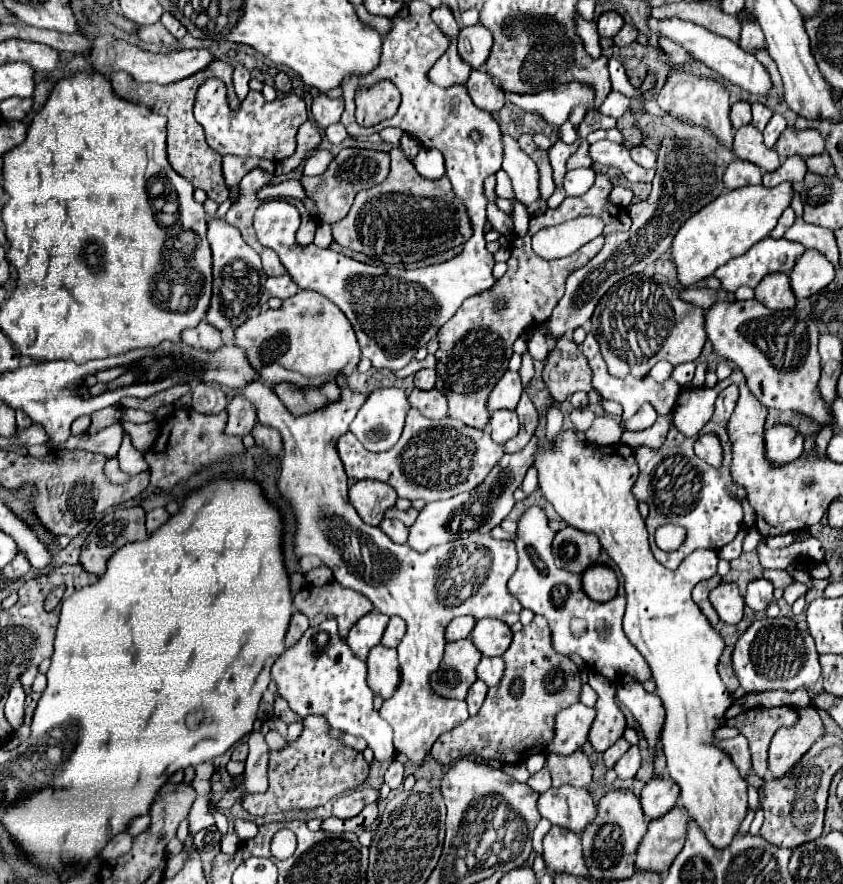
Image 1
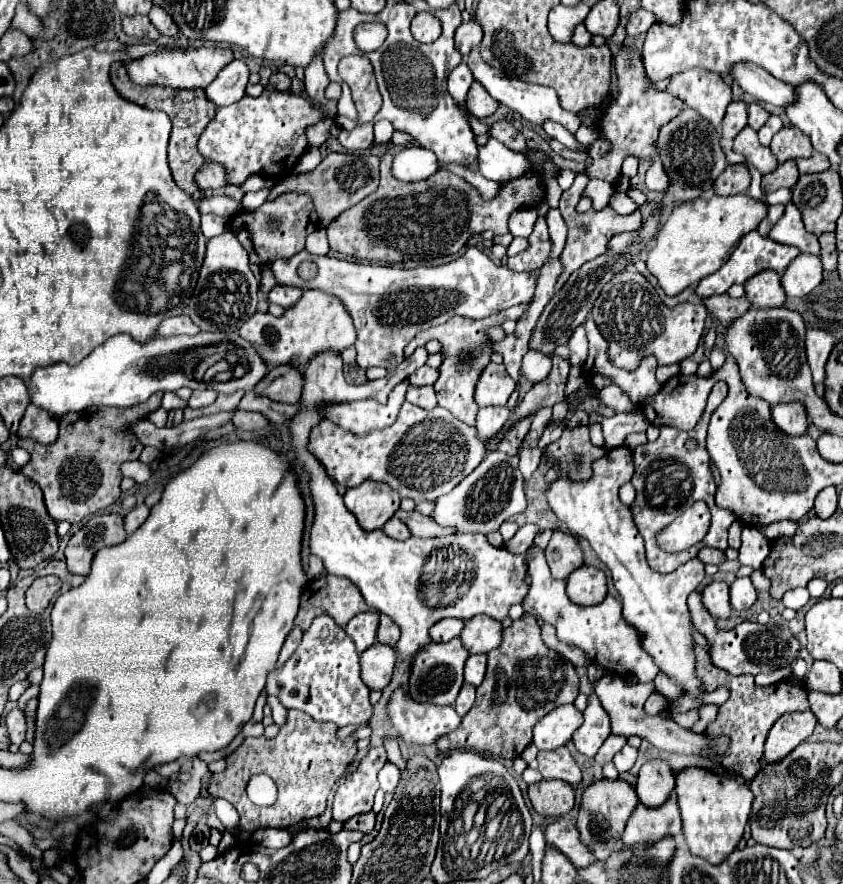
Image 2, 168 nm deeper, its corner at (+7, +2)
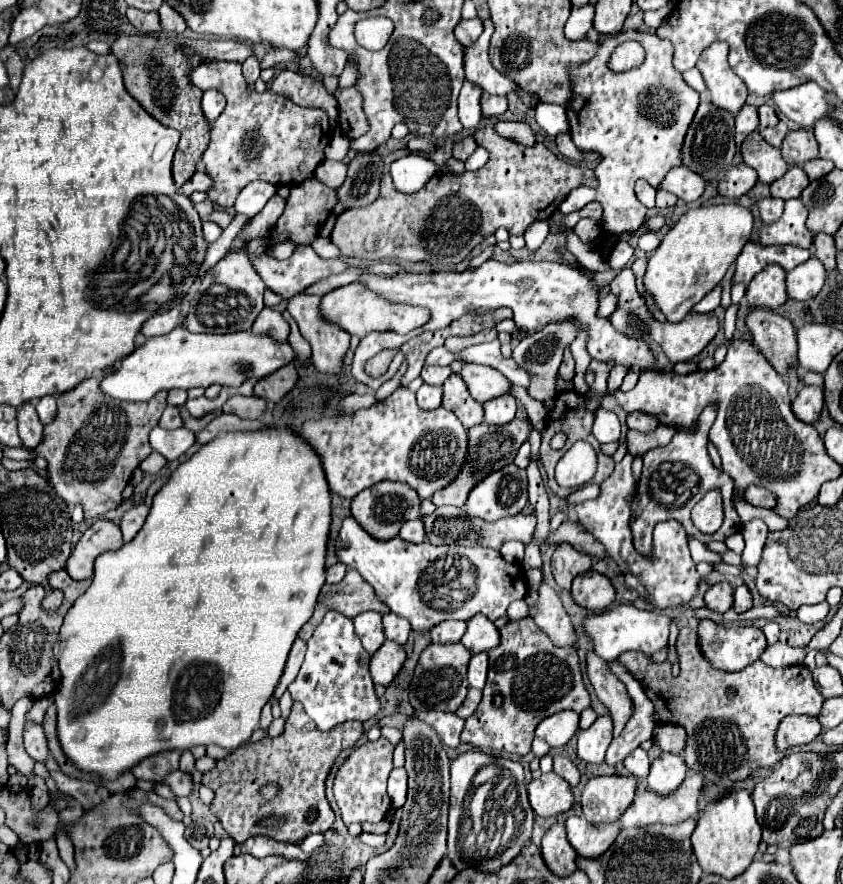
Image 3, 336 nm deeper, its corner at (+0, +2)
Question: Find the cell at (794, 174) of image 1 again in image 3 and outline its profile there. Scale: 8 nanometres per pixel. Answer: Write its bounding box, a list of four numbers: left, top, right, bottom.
[770,166,810,200]

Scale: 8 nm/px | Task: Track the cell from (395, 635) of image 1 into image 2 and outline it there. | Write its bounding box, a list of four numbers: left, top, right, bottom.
[377,616,399,646]

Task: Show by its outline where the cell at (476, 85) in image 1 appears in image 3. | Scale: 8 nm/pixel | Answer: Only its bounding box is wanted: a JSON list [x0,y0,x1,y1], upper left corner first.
[482,92,508,118]

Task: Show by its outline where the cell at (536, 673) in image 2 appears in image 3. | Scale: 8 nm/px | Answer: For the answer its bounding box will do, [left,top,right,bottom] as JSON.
[460,616,590,756]

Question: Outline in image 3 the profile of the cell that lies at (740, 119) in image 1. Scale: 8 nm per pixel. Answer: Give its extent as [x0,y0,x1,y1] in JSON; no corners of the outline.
[736,106,758,146]

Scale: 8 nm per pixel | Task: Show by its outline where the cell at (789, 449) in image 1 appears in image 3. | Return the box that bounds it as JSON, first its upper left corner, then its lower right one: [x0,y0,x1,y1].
[792,386,824,424]

